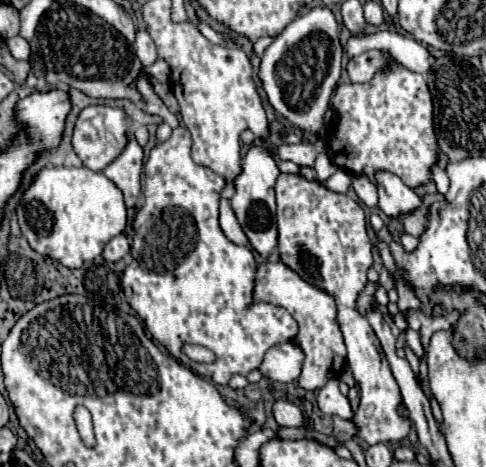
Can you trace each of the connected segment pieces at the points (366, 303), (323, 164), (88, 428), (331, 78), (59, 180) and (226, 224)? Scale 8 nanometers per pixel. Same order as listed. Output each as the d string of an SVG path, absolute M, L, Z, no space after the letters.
M368 282L366 286L364 286L364 290L358 294L358 300L356 300L356 308L358 308L358 312L362 314L362 316L366 316L370 310L380 310L382 306L376 302L376 290L378 290L378 286L380 284L376 284L376 282Z
M319 155L315 160L314 168L318 172L320 182L324 182L328 176L332 176L337 170L337 166L332 164L328 155Z
M80 406L80 408L76 408L74 418L76 418L76 424L78 424L78 430L80 430L80 436L82 436L84 444L86 446L94 446L96 438L94 438L94 430L92 430L92 416L90 416L90 412L84 406Z
M312 8L292 20L266 48L260 60L258 78L276 114L288 124L320 136L324 114L330 108L330 98L340 78L340 60L342 46L334 14L328 8Z
M42 168L32 186L24 192L18 208L16 208L18 224L22 234L30 242L30 246L42 256L50 256L58 260L66 268L80 268L82 262L94 260L102 254L106 242L126 228L126 206L120 188L110 182L102 172L92 172L88 168Z
M220 200L220 228L224 232L224 236L234 242L234 244L240 244L240 246L248 246L248 238L246 234L242 232L232 208L230 208L230 202L228 200Z

